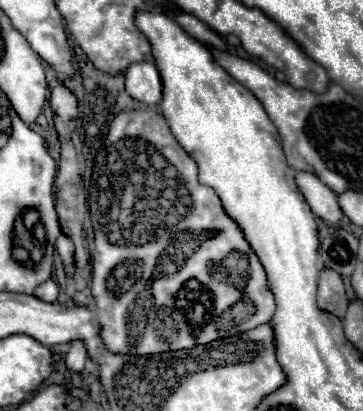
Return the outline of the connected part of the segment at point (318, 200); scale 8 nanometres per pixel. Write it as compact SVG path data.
M295 172L295 182L317 218L331 226L341 222L343 212L337 204L335 192L327 184L321 184L321 180L317 180L311 172Z

